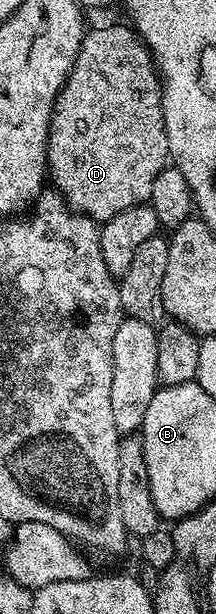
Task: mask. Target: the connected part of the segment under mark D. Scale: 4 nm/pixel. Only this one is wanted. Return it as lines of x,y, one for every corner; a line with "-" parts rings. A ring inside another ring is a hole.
124,25
101,26
98,30
90,29
86,33
84,40
81,41
79,52
75,56
75,64
55,100
53,118
49,121
49,143
45,160
52,189
59,191
65,197
66,204
76,214
85,214
98,224
111,220
111,216
119,216
119,212
127,212
127,208
146,205
151,196
151,187
155,185
155,176
159,176
159,172
163,172
170,161
167,132
163,124
163,108
161,107
161,80
153,65
153,56
132,25

